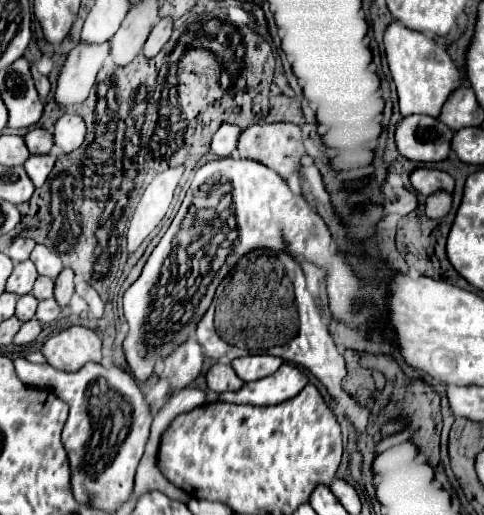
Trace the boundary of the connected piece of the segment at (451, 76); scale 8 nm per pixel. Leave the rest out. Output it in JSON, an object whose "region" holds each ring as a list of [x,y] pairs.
{"region":[[[391,21],[383,31],[385,57],[391,73],[391,81],[397,89],[399,109],[403,115],[421,113],[437,117],[447,95],[457,87],[459,69],[453,65],[449,53],[423,33],[405,29],[399,21]]]}

